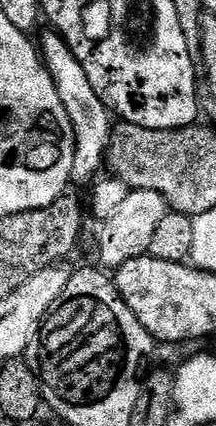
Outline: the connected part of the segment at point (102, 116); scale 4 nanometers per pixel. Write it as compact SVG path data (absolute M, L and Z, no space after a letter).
M47 31L43 38L38 38L37 48L42 56L53 83L57 87L57 95L61 95L61 103L65 107L67 123L75 136L75 154L73 155L73 171L71 185L90 186L100 176L107 159L107 144L111 138L113 117L106 105L93 91L93 83L89 83L89 75L85 75L85 67L73 55L73 51L65 43L65 39L54 31Z

